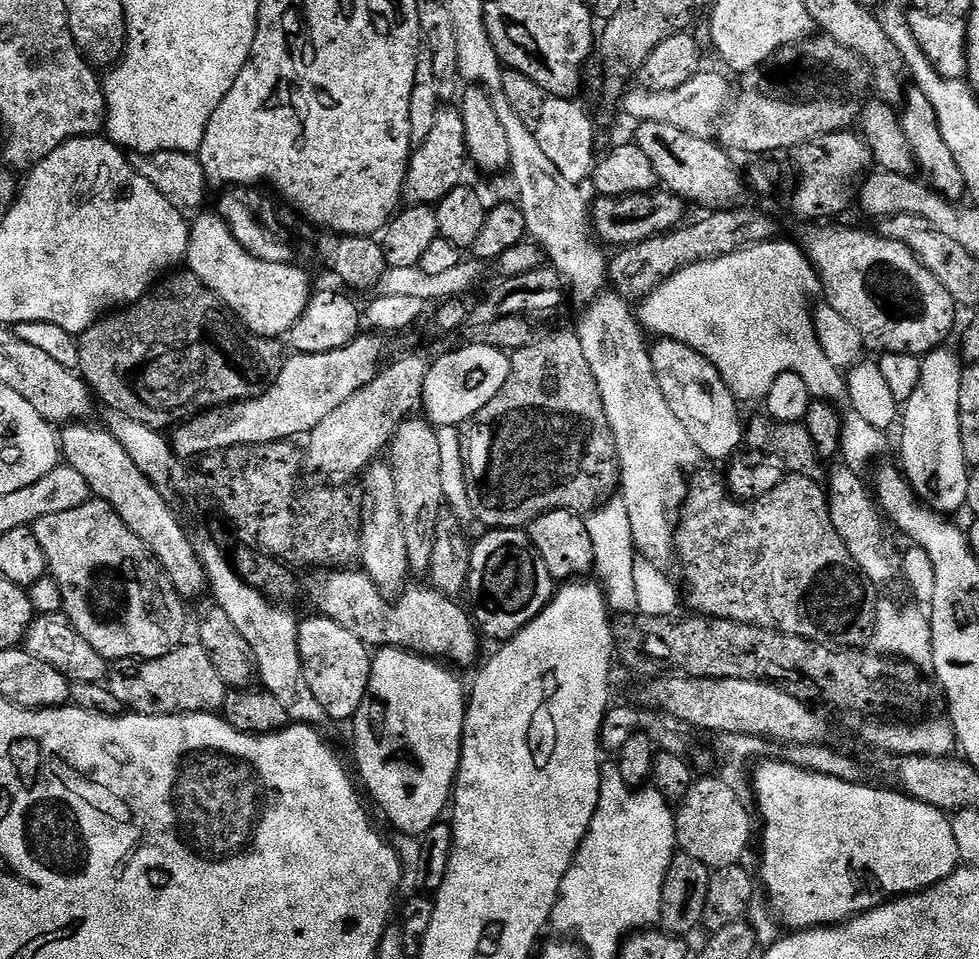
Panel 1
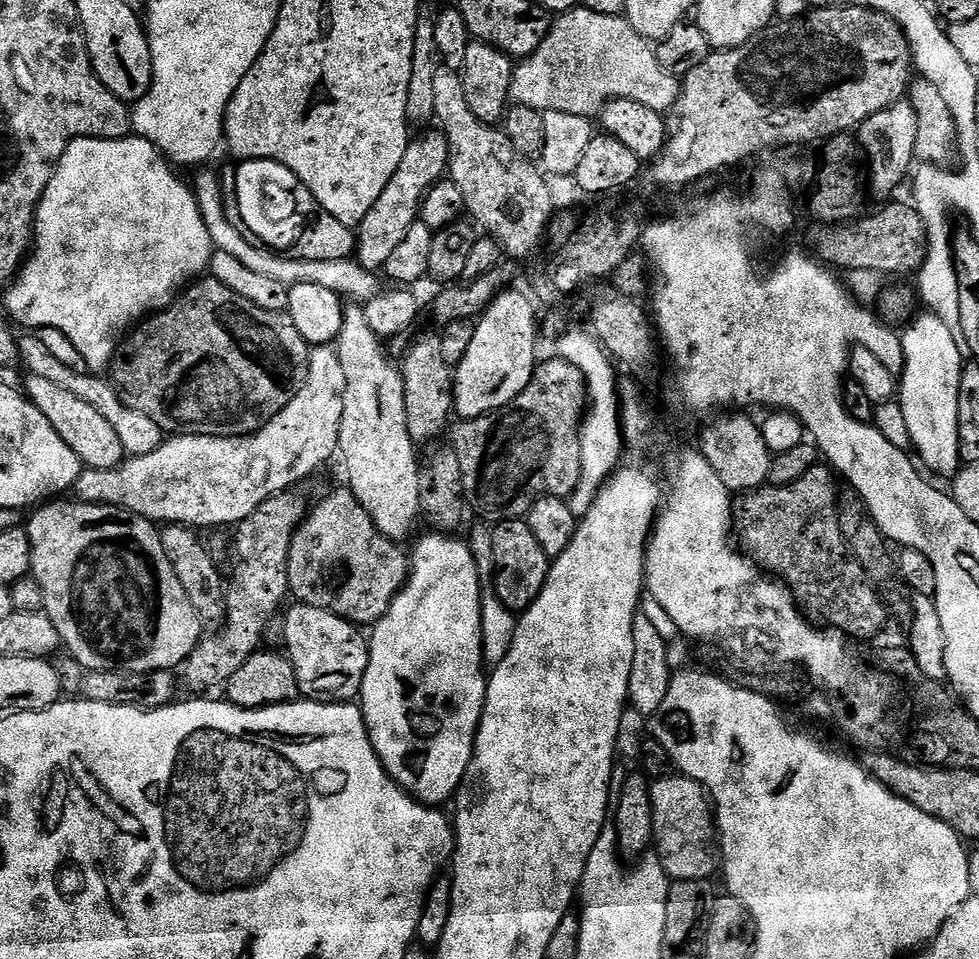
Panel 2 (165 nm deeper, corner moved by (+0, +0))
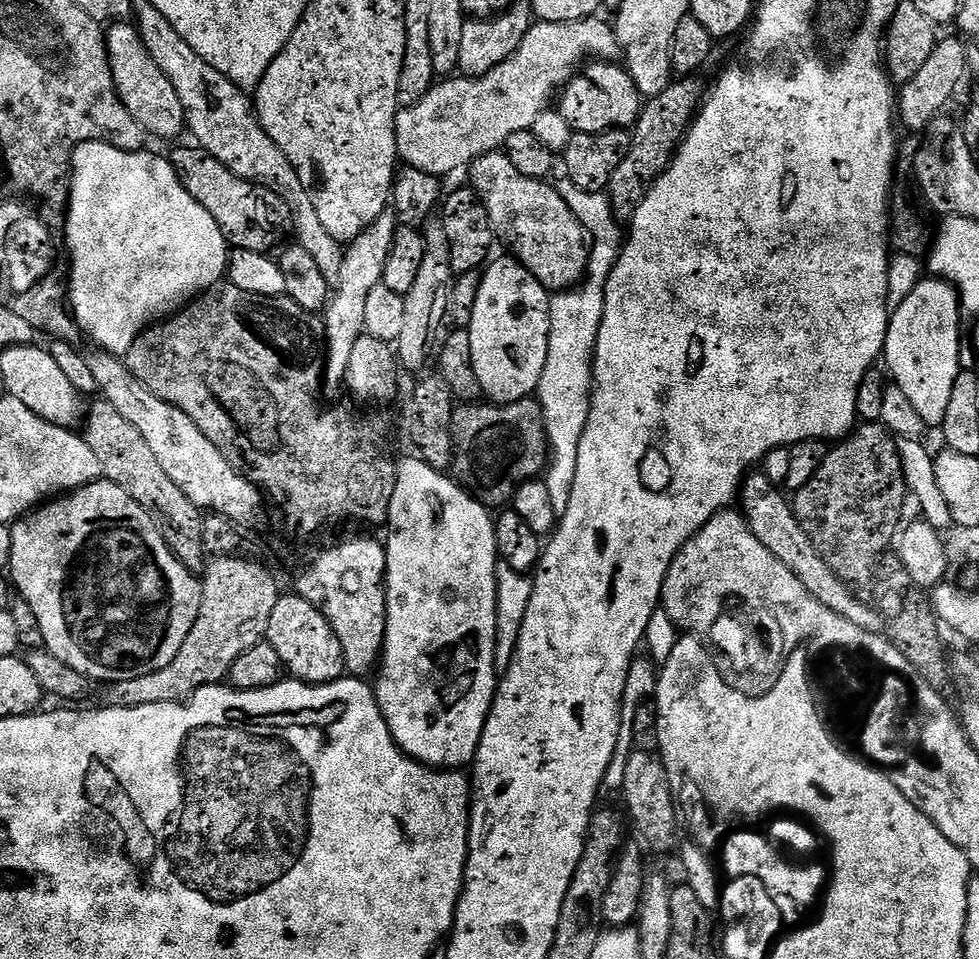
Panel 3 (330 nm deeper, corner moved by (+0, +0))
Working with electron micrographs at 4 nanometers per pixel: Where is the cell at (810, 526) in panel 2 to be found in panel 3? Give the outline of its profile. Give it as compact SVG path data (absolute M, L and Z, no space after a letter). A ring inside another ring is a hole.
M864 422L843 442L829 447L816 479L794 494L796 517L806 534L819 542L828 565L853 589L867 582L868 556L876 560L897 539L898 523L888 496L909 495L897 437L879 422Z

